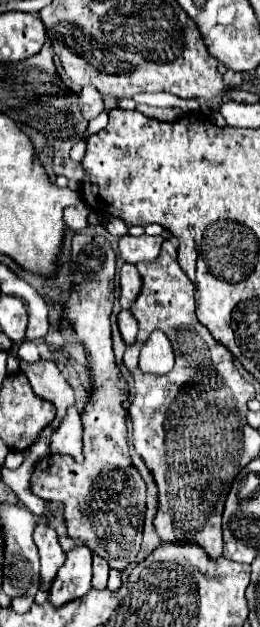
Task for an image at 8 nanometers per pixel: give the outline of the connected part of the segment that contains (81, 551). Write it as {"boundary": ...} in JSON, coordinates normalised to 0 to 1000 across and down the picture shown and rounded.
{"boundary":[[[285,872],[254,882],[254,898],[231,904],[200,943],[185,946],[185,962],[231,968],[262,959],[323,952],[354,933],[354,882],[338,872]]]}

